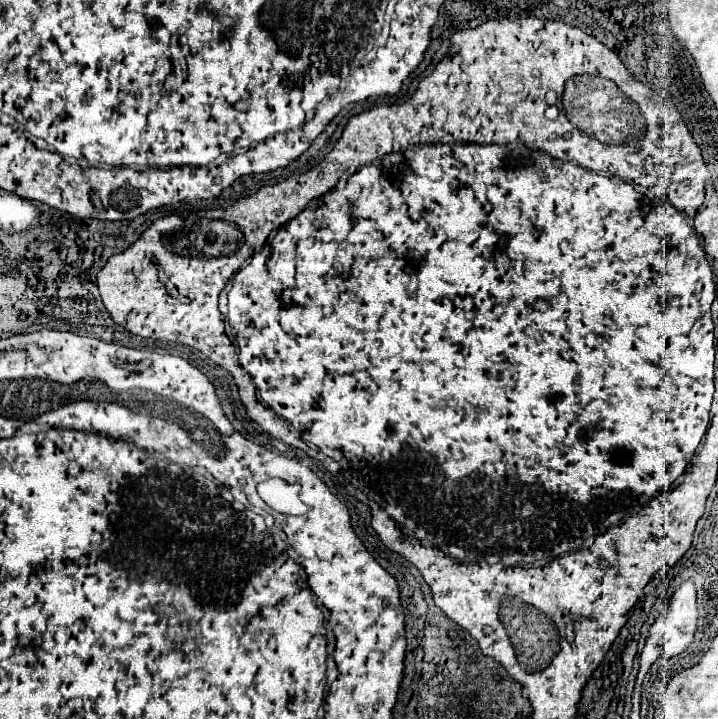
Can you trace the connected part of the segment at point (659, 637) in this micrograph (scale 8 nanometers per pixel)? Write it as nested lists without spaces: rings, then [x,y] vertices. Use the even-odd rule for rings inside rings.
[[[683,579],[681,585],[671,595],[667,611],[659,613],[655,623],[649,627],[649,637],[647,637],[647,643],[645,643],[643,651],[641,651],[641,667],[639,667],[639,675],[637,677],[643,677],[643,669],[651,669],[655,659],[659,659],[659,657],[669,659],[673,655],[679,655],[683,649],[687,649],[687,645],[693,641],[695,629],[697,629],[695,583],[693,583],[693,579]]]

